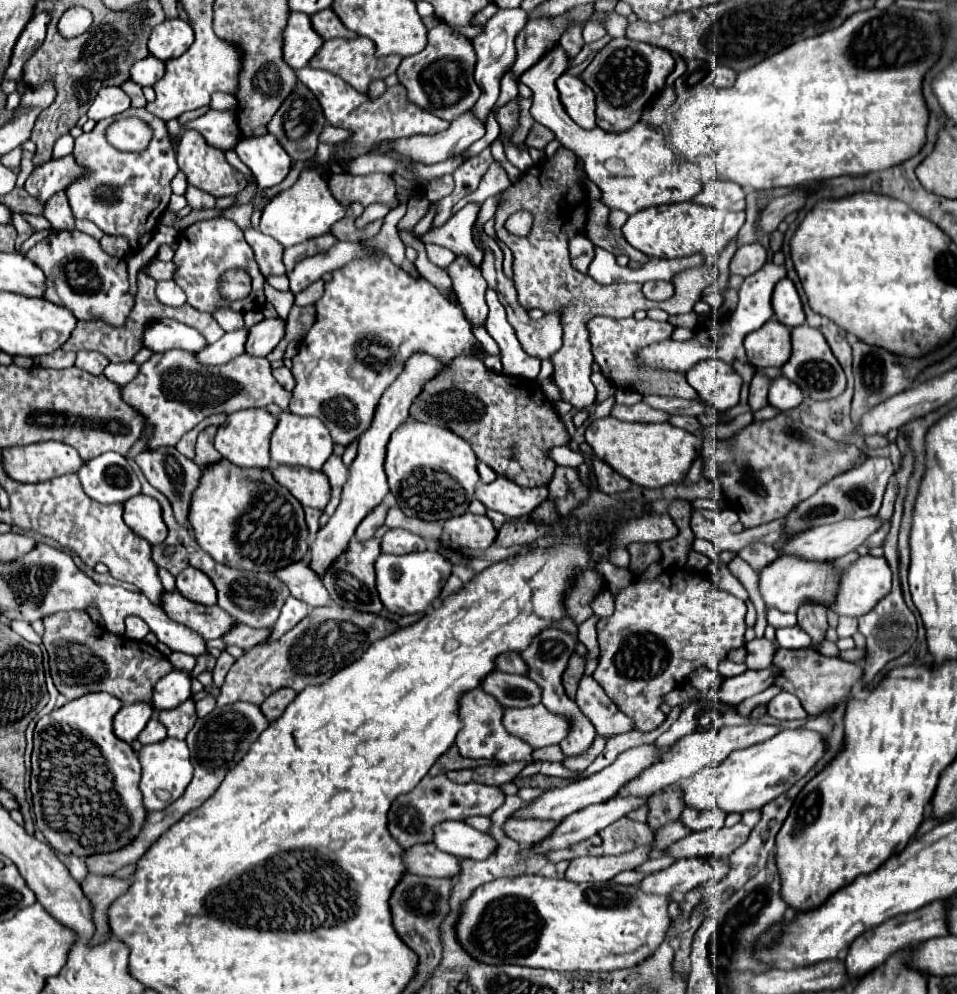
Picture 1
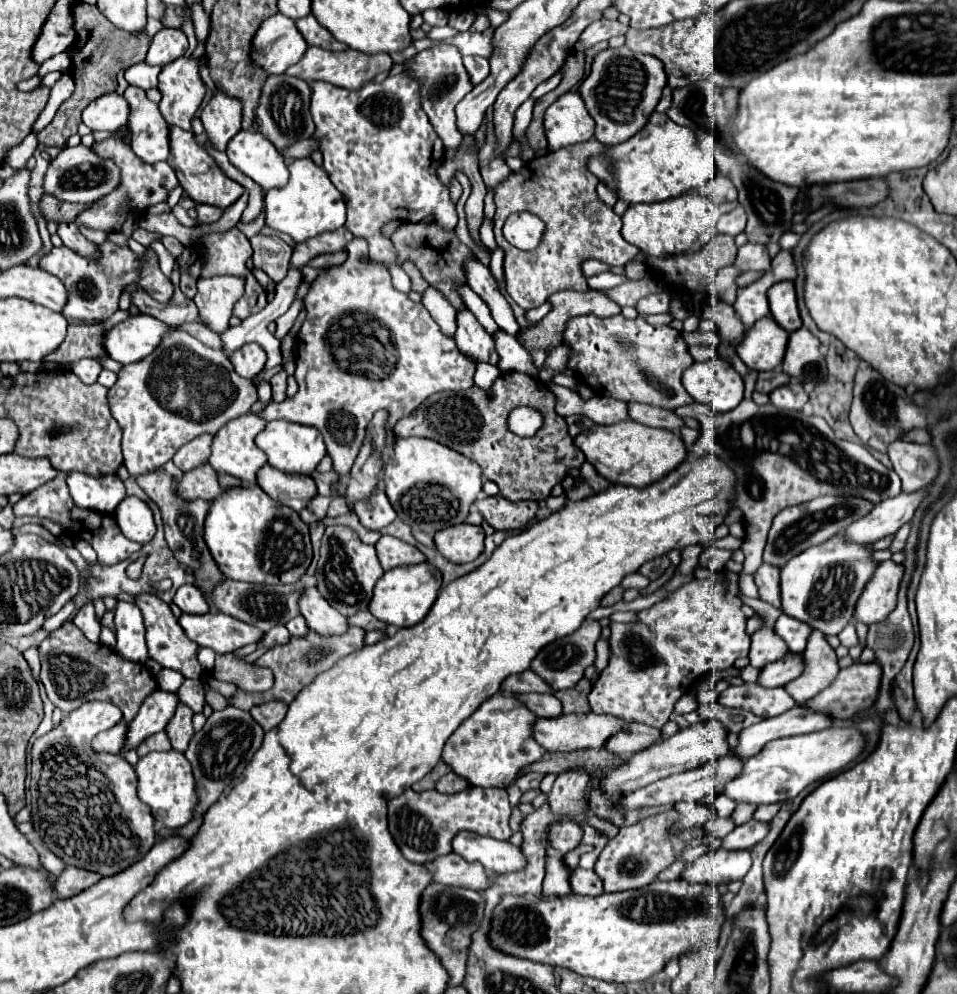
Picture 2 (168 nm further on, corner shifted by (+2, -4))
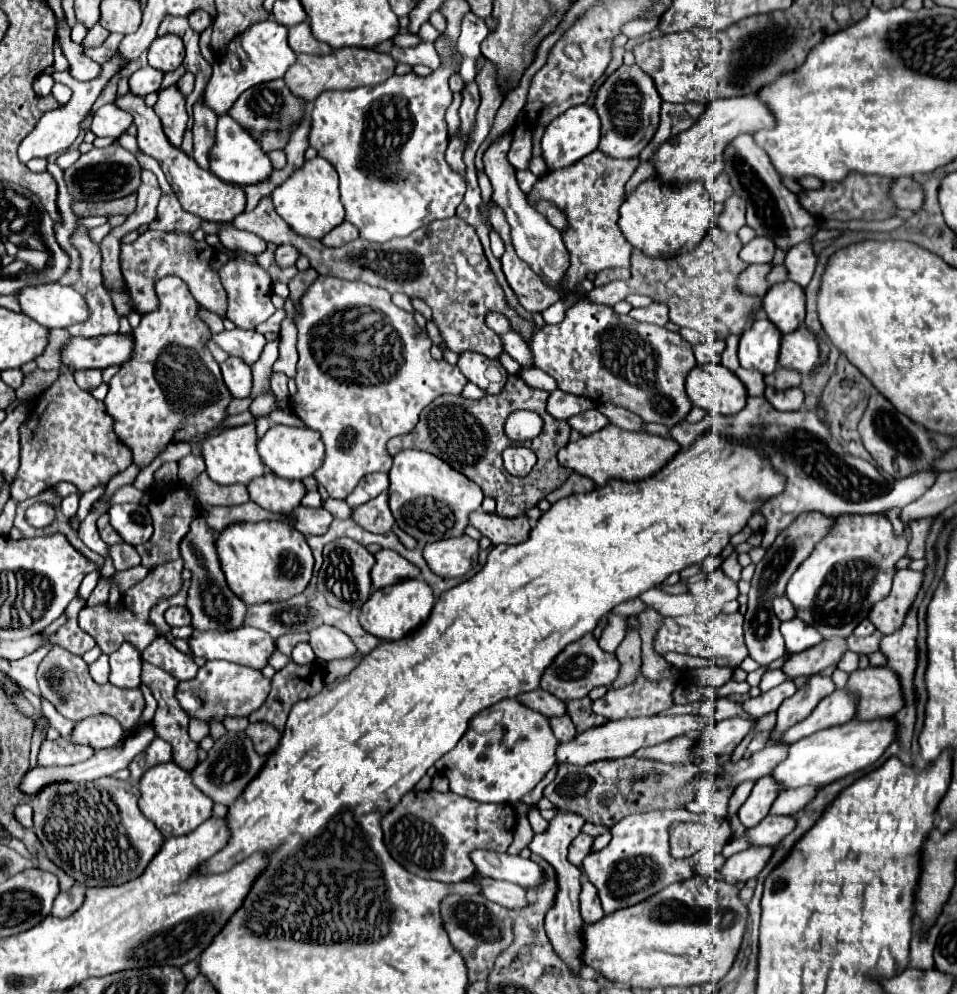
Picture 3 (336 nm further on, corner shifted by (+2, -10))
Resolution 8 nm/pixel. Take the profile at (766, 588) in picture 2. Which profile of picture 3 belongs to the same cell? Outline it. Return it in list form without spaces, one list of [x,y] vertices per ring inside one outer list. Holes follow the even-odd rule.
[[[778,596],[778,598],[774,598],[772,606],[774,606],[774,612],[776,612],[776,616],[778,616],[780,620],[790,620],[790,618],[794,618],[792,602],[790,602],[786,596]]]

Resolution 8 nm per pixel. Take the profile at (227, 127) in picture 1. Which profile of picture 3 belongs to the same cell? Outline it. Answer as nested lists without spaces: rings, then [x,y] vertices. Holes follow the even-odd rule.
[[[266,20],[252,24],[242,36],[236,36],[236,40],[228,46],[228,52],[214,62],[214,72],[206,84],[204,90],[204,104],[216,114],[224,116],[230,112],[234,102],[240,98],[242,92],[248,88],[266,82],[284,78],[286,70],[296,62],[296,52],[288,44],[288,28],[278,24],[276,20]]]

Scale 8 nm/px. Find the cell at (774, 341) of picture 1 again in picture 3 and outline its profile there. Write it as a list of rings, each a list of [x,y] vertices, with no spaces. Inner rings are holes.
[[[760,316],[740,336],[740,366],[762,374],[772,374],[778,368],[780,340],[780,330],[768,318]]]

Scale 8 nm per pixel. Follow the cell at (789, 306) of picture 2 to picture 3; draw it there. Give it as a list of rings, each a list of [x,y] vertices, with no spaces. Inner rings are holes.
[[[790,280],[782,284],[774,284],[766,292],[762,306],[770,322],[774,322],[782,334],[794,332],[804,322],[804,314],[806,314],[804,290]]]

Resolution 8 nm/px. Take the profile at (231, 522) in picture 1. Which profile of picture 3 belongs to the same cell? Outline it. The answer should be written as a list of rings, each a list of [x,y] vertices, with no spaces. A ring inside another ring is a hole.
[[[278,520],[230,524],[218,534],[216,550],[230,590],[244,604],[288,600],[300,594],[308,586],[314,568],[314,556],[306,538],[294,526]]]

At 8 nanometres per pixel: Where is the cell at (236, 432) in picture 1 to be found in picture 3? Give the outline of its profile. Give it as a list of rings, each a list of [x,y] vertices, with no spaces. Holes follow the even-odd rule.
[[[254,422],[228,428],[222,434],[204,442],[202,454],[206,460],[208,476],[218,484],[248,484],[252,478],[258,478],[264,472],[264,464],[256,452],[256,442],[258,442],[258,436],[256,436]]]

